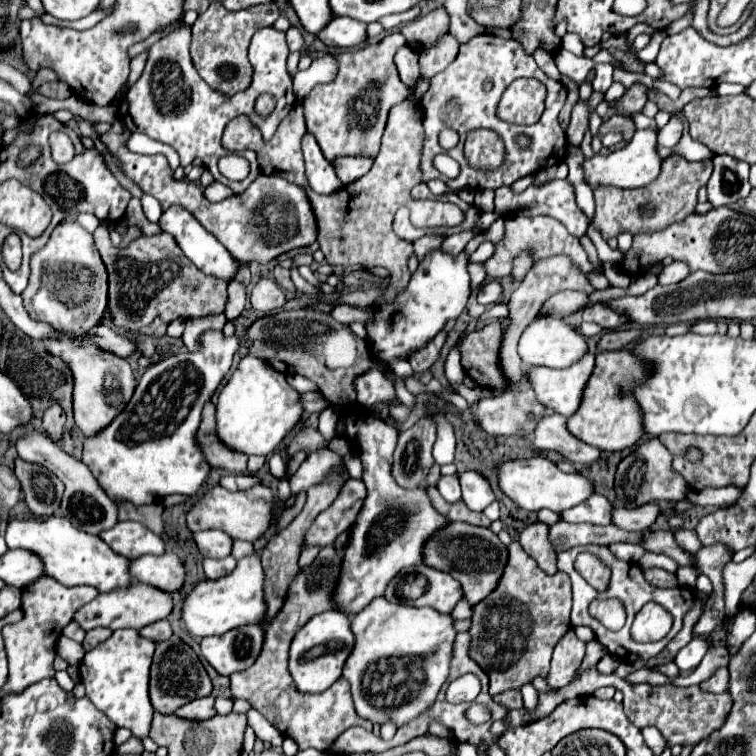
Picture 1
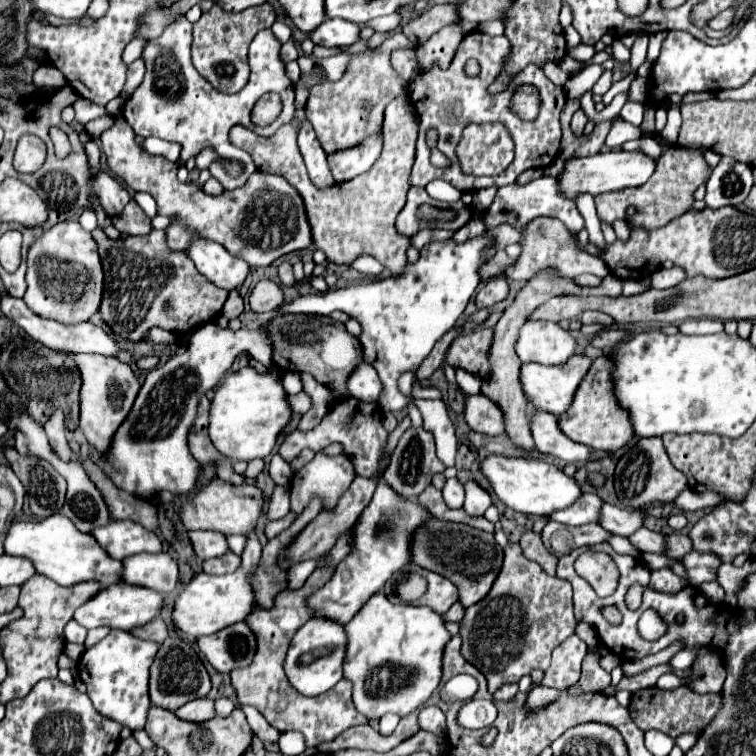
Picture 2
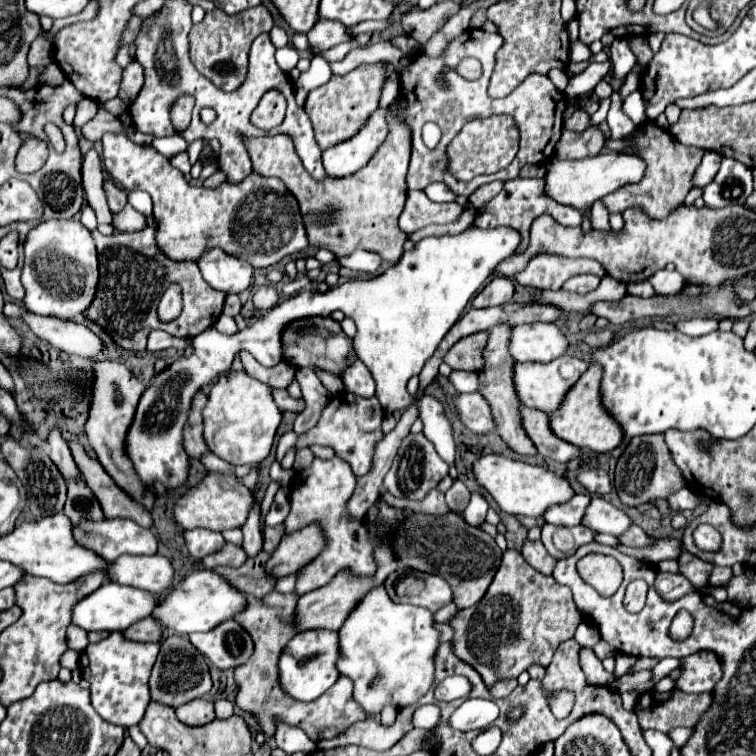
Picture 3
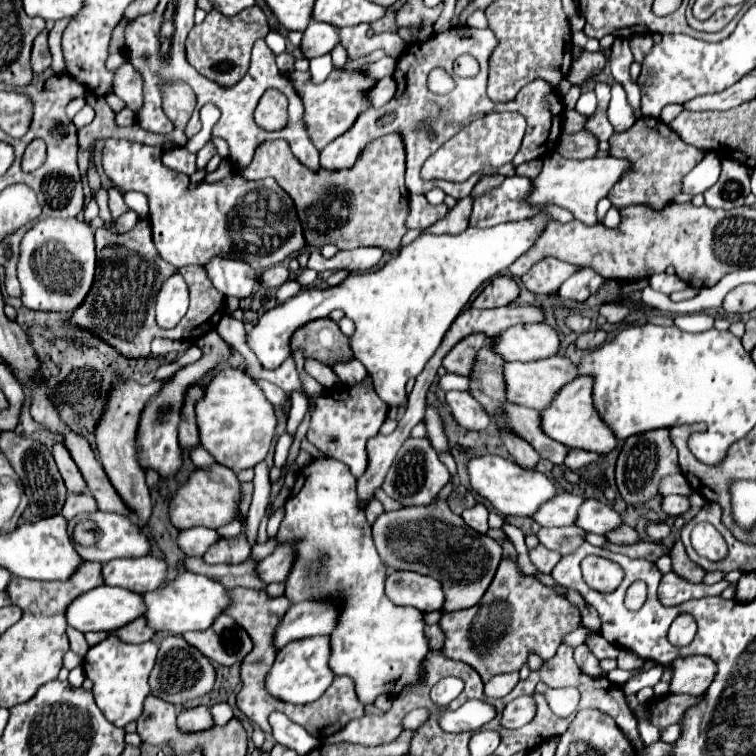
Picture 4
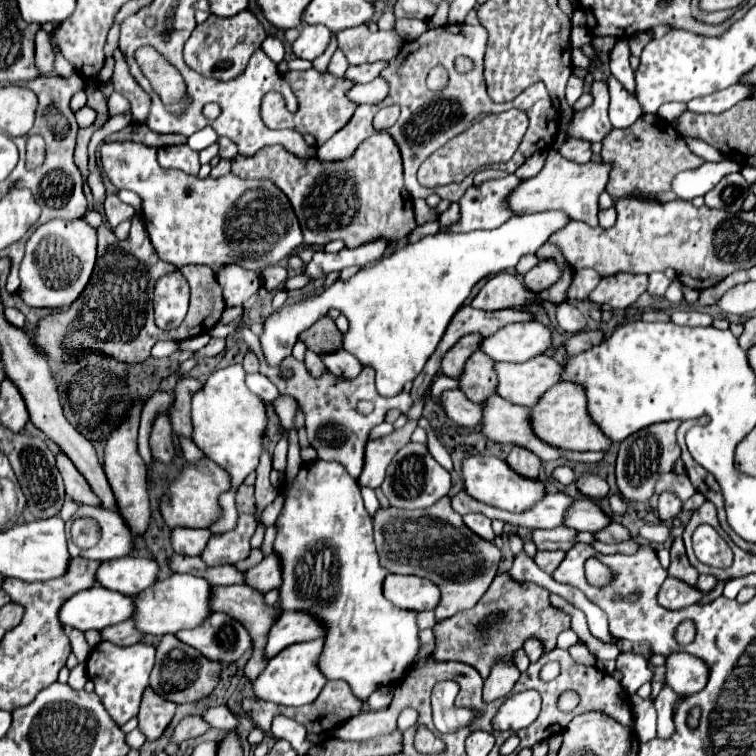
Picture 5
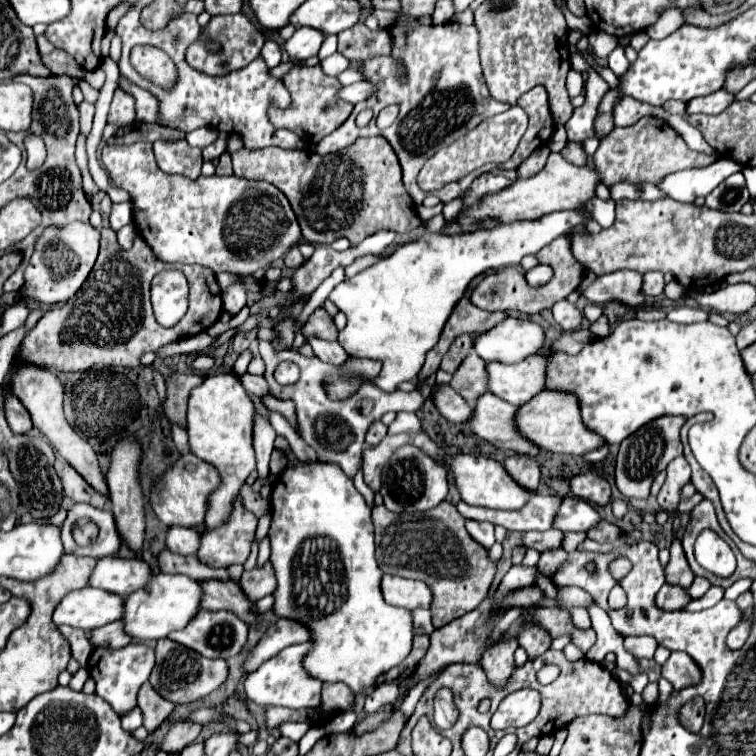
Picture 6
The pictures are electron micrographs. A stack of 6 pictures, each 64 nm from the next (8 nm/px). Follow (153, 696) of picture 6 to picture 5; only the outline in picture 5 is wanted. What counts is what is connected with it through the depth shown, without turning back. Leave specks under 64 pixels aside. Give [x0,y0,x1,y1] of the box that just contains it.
[138,686,176,740]

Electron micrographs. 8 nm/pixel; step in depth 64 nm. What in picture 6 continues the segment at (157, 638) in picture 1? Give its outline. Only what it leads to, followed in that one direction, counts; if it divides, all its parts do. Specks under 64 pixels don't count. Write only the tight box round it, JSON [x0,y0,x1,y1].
[88,620,130,648]

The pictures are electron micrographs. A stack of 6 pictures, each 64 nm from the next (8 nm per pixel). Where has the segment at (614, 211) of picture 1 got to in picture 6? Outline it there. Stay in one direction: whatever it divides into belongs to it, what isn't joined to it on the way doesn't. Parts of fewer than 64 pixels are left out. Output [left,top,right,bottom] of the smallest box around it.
[594,116,720,186]

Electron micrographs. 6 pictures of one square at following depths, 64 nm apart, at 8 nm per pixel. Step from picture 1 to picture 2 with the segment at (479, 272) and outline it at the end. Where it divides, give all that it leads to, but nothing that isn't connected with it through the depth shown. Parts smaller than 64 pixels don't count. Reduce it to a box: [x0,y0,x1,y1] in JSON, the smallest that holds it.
[480,252,516,280]

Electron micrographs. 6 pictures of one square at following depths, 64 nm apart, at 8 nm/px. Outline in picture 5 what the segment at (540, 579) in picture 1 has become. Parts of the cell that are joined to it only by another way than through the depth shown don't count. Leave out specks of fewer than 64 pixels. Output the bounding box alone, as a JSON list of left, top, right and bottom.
[432,574,570,678]

